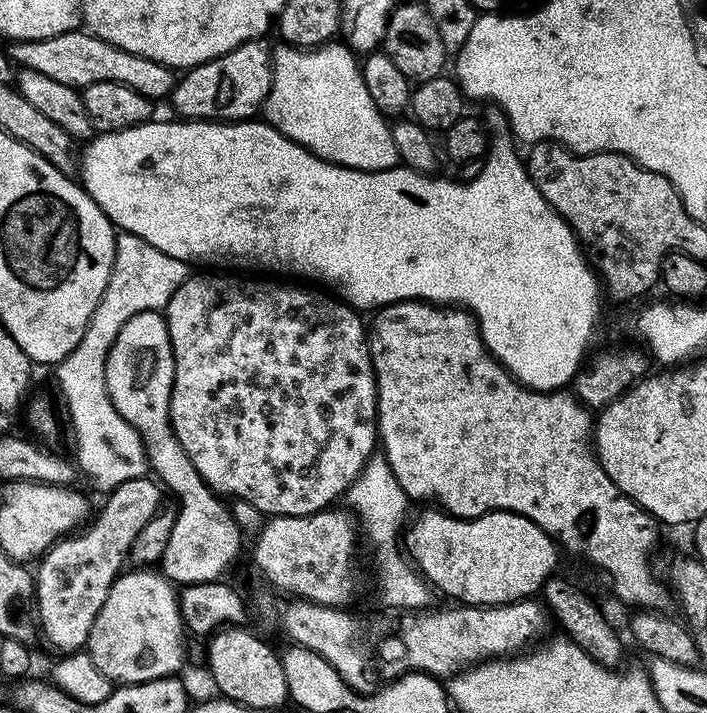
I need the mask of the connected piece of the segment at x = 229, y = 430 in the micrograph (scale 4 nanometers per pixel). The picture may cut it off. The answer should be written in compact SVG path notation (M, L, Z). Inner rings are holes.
M193 275L182 286L178 286L178 290L174 294L174 298L170 298L166 309L166 319L168 322L168 333L170 334L170 342L172 343L172 356L176 360L176 369L174 370L174 382L172 383L172 401L168 407L168 415L172 425L173 432L177 434L185 434L184 432L212 432L212 444L203 444L200 440L187 441L186 451L188 457L192 460L192 465L200 472L200 476L204 479L205 484L212 489L213 492L221 497L228 498L228 495L237 496L240 500L245 500L248 504L253 504L260 512L268 512L269 517L274 516L312 516L315 512L323 512L336 499L343 497L348 491L348 487L354 483L364 467L368 464L368 459L377 451L378 448L378 424L376 421L376 374L372 370L372 355L368 349L368 333L366 324L360 321L361 313L357 309L349 306L347 303L341 302L335 295L327 294L323 296L320 292L315 292L315 287L304 286L308 288L295 288L292 284L275 284L275 279L264 278L268 280L247 280L244 276L196 276Z

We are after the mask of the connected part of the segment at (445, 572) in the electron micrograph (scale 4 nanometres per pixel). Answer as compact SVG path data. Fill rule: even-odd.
M433 506L411 524L412 521L403 533L402 544L406 552L408 547L407 555L414 561L415 567L429 585L437 584L446 595L457 596L460 599L457 601L468 606L495 606L527 599L539 593L544 581L557 571L556 541L545 534L534 521L519 516L517 512L497 510L478 516L476 520L461 520L460 517L450 516L439 507Z

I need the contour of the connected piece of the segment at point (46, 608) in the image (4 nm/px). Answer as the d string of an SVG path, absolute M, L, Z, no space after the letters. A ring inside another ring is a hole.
M127 480L125 484L111 489L107 493L108 501L105 502L104 509L96 516L96 524L89 523L83 530L57 540L35 565L37 568L34 568L34 612L38 617L38 628L40 632L44 631L45 638L54 647L61 648L61 653L75 653L87 645L88 635L94 626L94 618L98 618L102 602L106 602L106 598L110 596L110 586L117 583L116 575L119 574L124 560L126 564L129 559L134 538L138 538L142 526L153 520L162 507L159 487L158 489L136 487L140 487L137 481Z

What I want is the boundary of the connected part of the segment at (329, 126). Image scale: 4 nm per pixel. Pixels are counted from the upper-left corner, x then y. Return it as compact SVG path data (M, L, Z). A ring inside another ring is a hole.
M329 42L311 50L299 46L275 49L272 85L262 109L263 119L295 144L301 144L331 164L363 172L395 168L398 157L389 121L374 106L374 98L366 90L361 65L352 49L347 43L336 43Z

